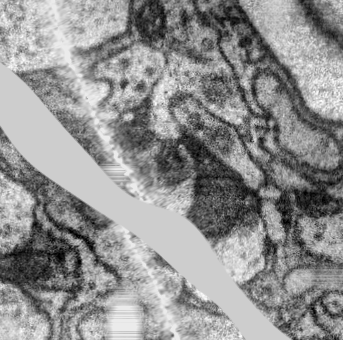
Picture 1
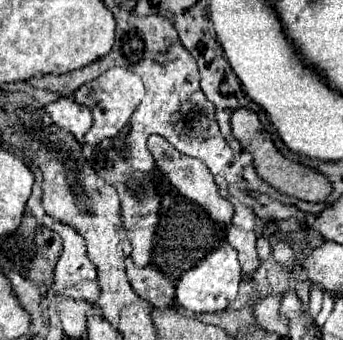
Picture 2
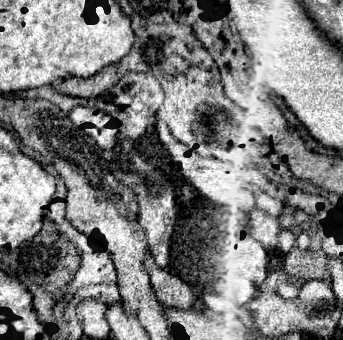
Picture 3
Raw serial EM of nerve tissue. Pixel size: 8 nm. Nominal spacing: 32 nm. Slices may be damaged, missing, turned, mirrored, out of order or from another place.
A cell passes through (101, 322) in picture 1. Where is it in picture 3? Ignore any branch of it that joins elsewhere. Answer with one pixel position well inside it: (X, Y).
(92, 315)

